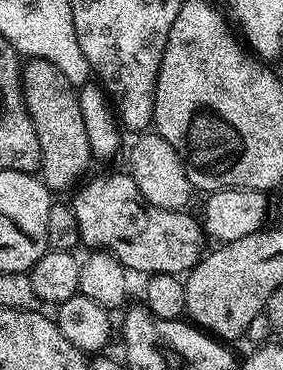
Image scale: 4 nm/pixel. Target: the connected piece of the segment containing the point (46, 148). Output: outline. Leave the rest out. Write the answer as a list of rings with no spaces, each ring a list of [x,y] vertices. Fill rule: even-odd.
[[[33,57],[22,65],[21,87],[25,111],[35,126],[39,141],[40,178],[52,192],[72,189],[93,160],[78,104],[78,91],[51,62]]]

